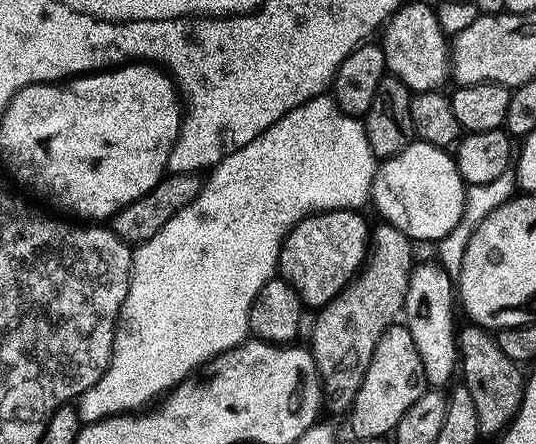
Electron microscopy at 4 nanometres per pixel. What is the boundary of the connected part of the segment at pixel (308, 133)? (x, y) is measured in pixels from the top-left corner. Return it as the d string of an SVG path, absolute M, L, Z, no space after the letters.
M332 97L312 99L305 107L297 107L283 121L271 125L267 133L260 135L251 145L231 153L220 165L214 167L198 199L183 209L153 240L136 248L133 257L133 286L129 289L129 300L121 311L121 322L117 329L117 340L113 346L113 362L109 364L109 372L88 393L81 396L76 409L81 415L82 424L98 423L104 419L114 419L117 415L132 415L141 413L150 405L169 394L174 387L186 382L194 373L213 362L218 355L233 351L250 338L249 322L251 309L255 305L255 297L263 293L263 285L270 283L278 274L281 265L281 250L285 239L295 227L311 215L320 215L323 211L361 211L370 206L373 197L373 182L377 176L379 160L373 155L371 145L368 144L365 124L360 119L353 119L344 115L337 108Z

